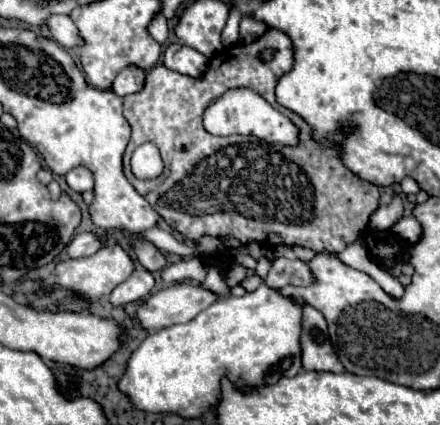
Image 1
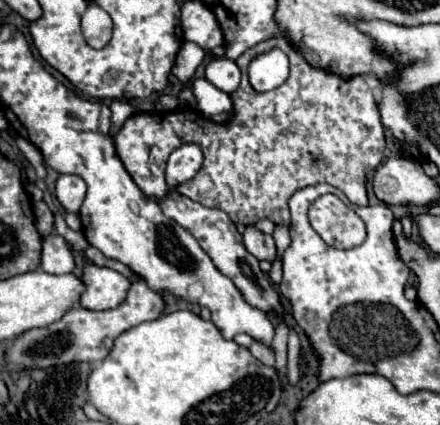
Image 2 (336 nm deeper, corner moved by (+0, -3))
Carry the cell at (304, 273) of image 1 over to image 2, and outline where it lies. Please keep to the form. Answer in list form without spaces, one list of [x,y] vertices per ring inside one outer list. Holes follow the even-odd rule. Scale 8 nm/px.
[[[248,226],[242,236],[244,236],[244,246],[252,256],[268,262],[276,260],[276,244],[270,236],[258,232],[254,226]]]

